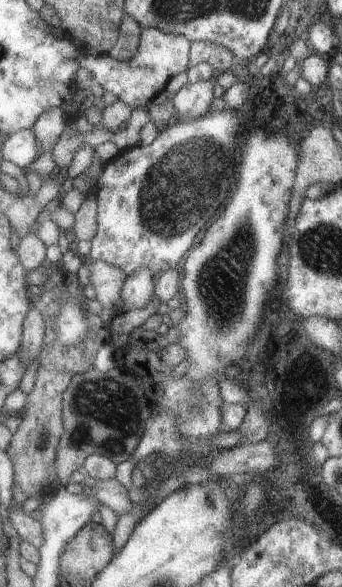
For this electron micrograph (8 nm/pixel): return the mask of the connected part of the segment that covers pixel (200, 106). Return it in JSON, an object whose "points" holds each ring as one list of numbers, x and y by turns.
{"points":[[199,80,192,84,187,81,177,93,171,95,170,102,185,120,201,118,210,112,213,86,213,80]]}

